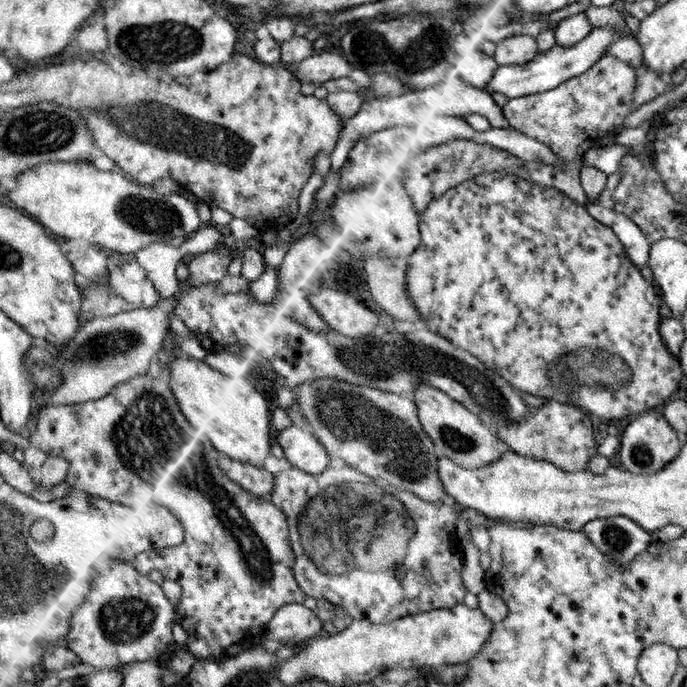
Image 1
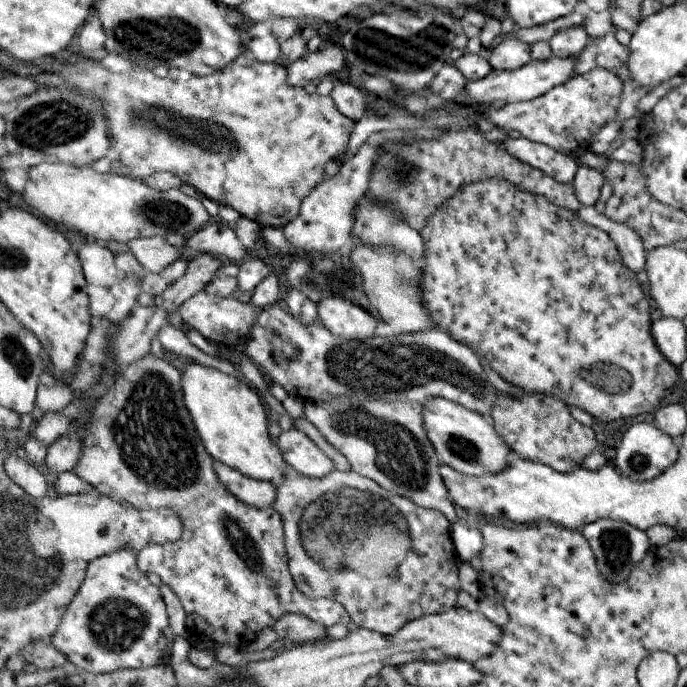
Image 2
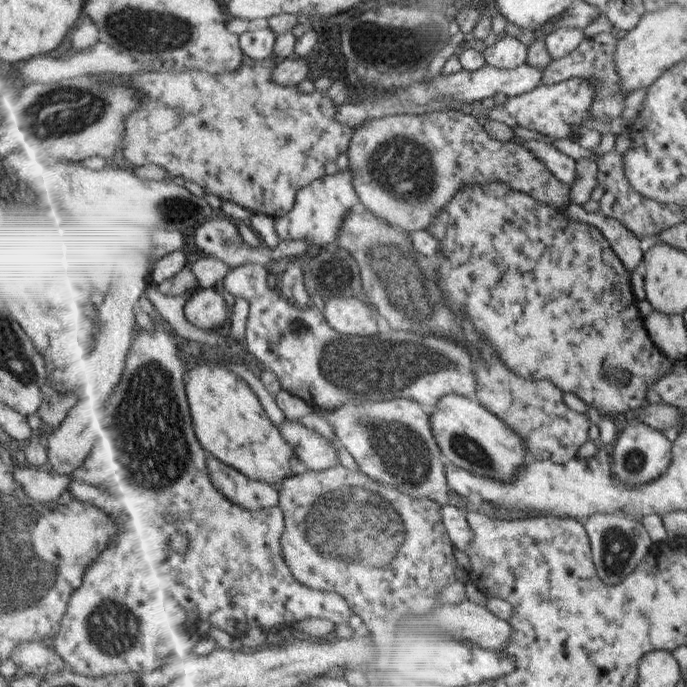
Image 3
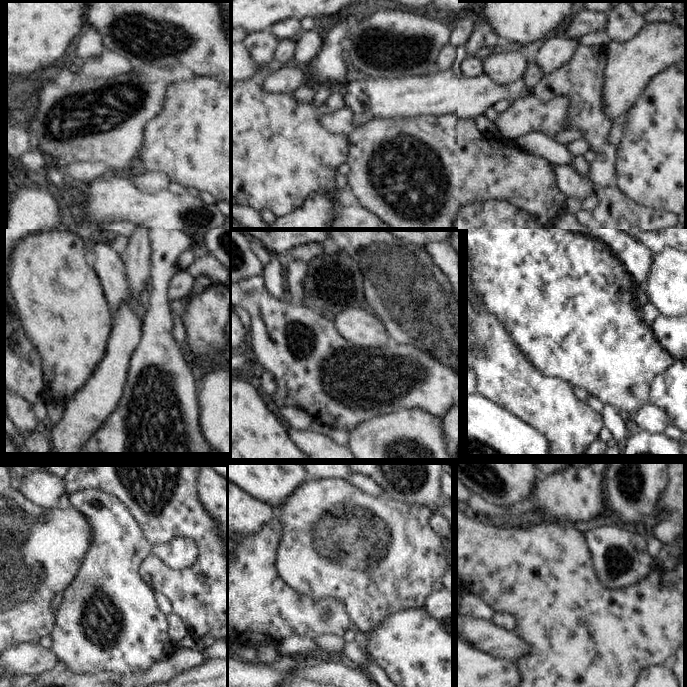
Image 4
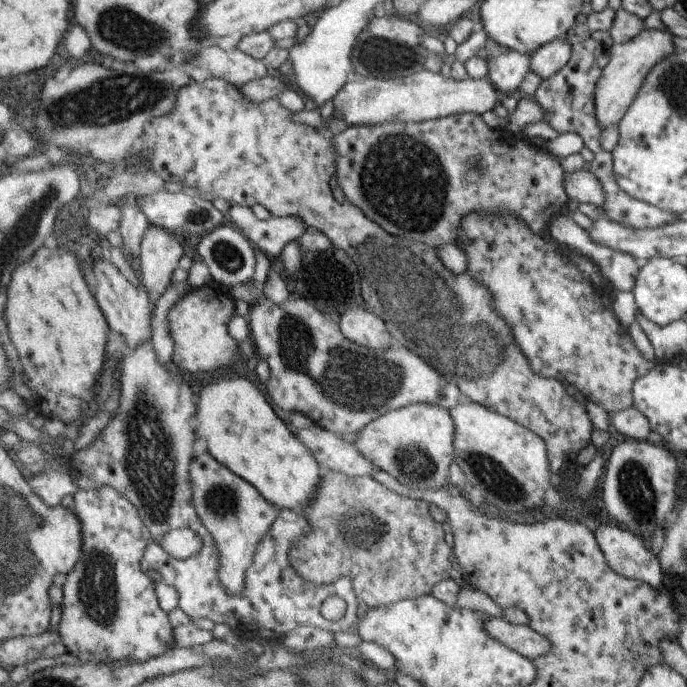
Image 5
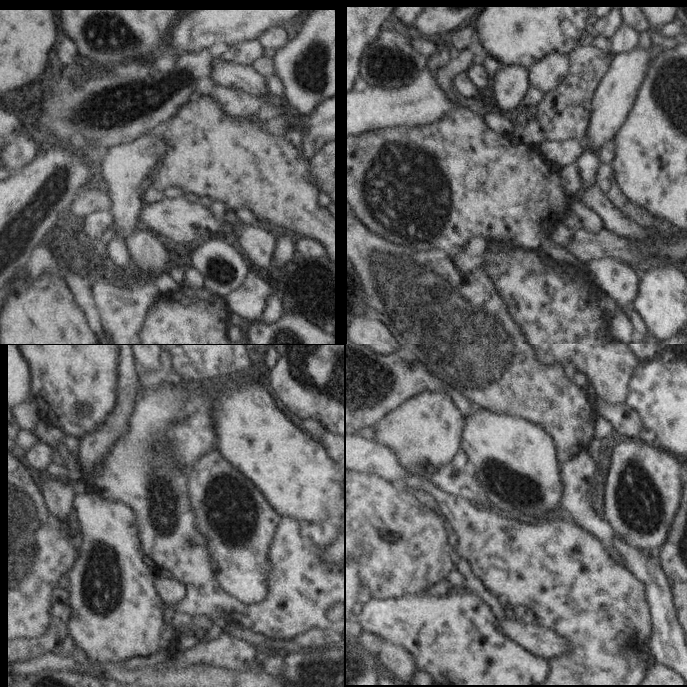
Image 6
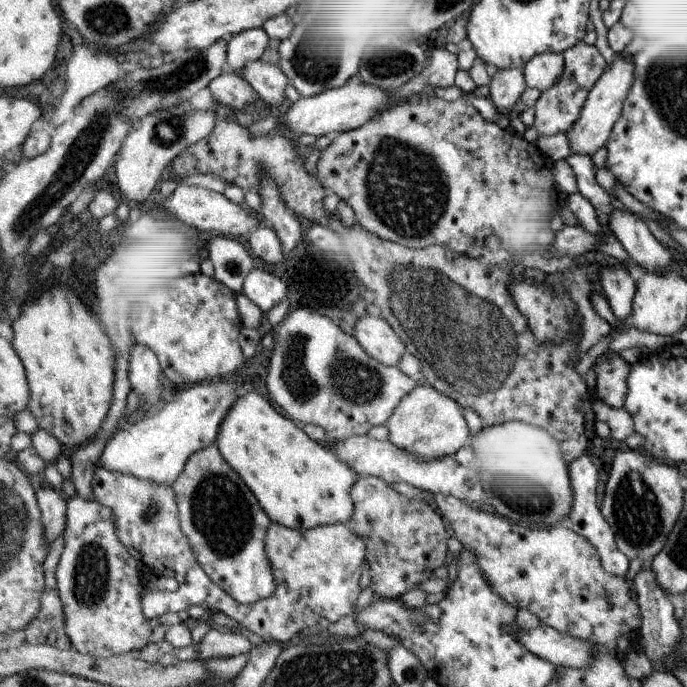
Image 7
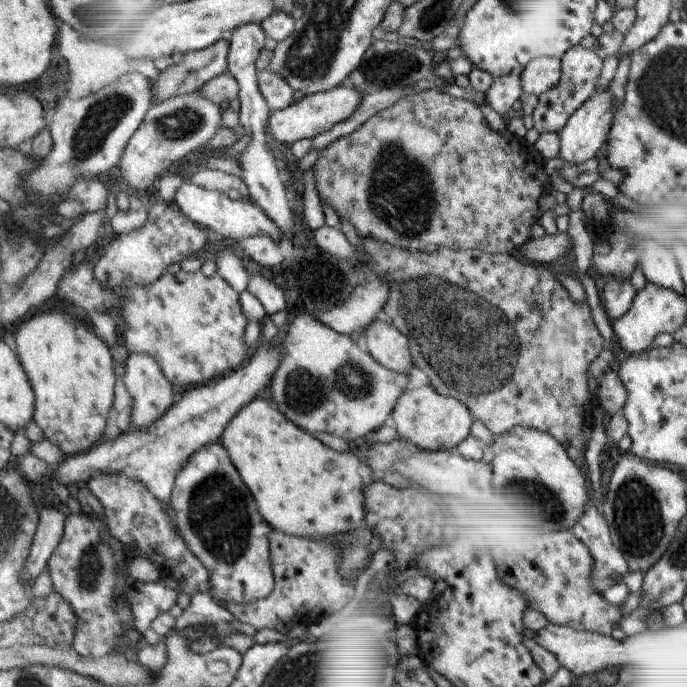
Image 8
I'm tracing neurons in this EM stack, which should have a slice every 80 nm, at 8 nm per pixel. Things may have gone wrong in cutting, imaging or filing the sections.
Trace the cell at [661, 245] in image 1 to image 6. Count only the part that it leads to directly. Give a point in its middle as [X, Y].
[666, 299]

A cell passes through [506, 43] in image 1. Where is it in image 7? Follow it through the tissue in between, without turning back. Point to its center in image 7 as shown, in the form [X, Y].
[508, 86]

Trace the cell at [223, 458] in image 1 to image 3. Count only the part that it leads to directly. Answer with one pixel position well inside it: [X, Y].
[254, 495]

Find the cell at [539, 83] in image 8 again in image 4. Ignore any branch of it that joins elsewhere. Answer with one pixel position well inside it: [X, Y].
[557, 53]

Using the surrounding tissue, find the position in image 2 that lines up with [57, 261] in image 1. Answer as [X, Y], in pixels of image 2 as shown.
[60, 257]

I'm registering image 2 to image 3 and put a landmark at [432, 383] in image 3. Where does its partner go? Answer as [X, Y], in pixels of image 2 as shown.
[434, 388]

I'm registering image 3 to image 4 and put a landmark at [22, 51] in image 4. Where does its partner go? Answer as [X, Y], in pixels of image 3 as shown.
[13, 44]

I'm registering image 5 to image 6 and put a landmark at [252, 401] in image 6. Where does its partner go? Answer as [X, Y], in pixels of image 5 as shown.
[244, 400]

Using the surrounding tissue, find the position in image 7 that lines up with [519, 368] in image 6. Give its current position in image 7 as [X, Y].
[517, 371]

